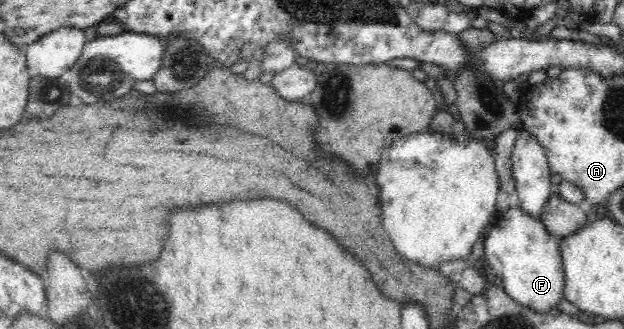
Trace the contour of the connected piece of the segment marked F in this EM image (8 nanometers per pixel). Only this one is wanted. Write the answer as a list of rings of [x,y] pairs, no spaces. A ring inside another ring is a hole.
[[[519,206],[499,209],[496,222],[489,225],[484,239],[484,259],[495,275],[501,278],[501,286],[515,302],[533,308],[535,312],[548,312],[564,298],[565,274],[559,239],[551,238],[543,222],[529,216]]]

